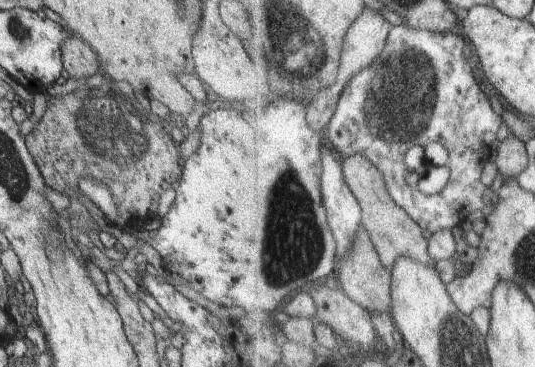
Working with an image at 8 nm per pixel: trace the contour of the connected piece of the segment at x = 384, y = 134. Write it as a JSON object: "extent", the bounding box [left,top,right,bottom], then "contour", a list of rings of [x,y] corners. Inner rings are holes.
{"extent":[328,25,505,233],"contour":[[[396,25],[389,36],[385,52],[368,69],[358,73],[350,81],[337,113],[328,126],[331,146],[338,154],[341,157],[350,157],[356,153],[368,156],[385,172],[396,202],[406,207],[420,226],[433,233],[461,226],[486,206],[484,192],[490,186],[483,181],[483,174],[486,174],[486,167],[494,163],[494,154],[499,154],[498,146],[501,147],[503,143],[498,134],[502,134],[505,118],[502,113],[498,114],[494,110],[494,104],[478,82],[476,67],[481,63],[479,57],[466,56],[468,43],[462,32],[457,30],[418,30],[408,25]],[[436,141],[447,145],[451,150],[452,160],[449,165],[453,168],[453,177],[440,194],[427,195],[416,186],[408,184],[406,176],[410,171],[406,164],[406,154],[415,144],[425,146]]]}

